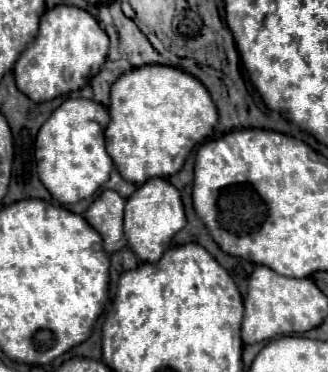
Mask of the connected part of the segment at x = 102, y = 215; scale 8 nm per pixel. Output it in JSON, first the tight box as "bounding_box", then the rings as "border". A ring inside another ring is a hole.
{"bounding_box":[85,191,127,255],"border":[[[103,191],[99,199],[95,199],[85,213],[87,223],[103,237],[103,247],[107,255],[127,245],[123,235],[123,207],[125,207],[125,199],[119,193]]]}

